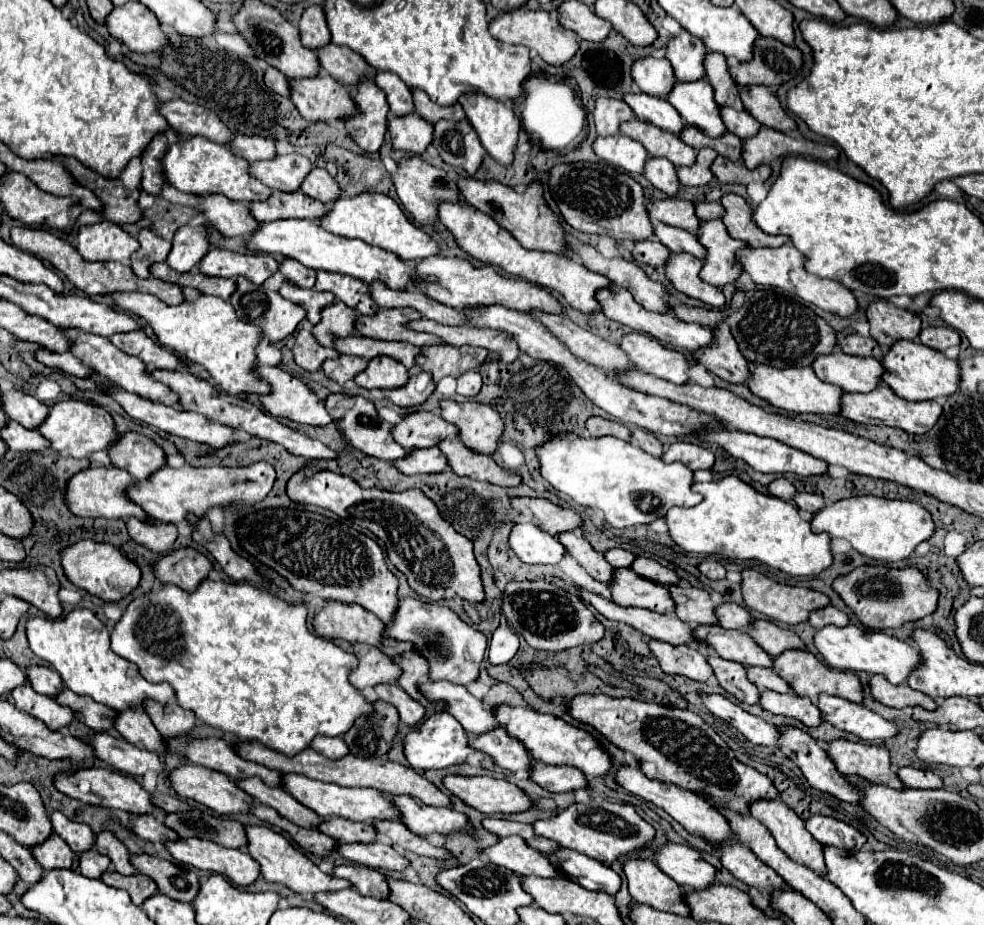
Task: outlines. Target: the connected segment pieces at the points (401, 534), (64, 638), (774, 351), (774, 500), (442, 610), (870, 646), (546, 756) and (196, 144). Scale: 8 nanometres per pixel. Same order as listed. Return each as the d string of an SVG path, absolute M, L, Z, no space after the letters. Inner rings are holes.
M302 469L288 481L288 497L296 503L316 505L336 513L342 519L350 519L356 525L372 531L378 539L386 539L388 557L398 571L402 571L410 587L430 599L462 597L470 603L482 601L480 567L472 553L472 541L458 535L454 527L440 517L438 507L418 489L402 493L382 489L362 489L354 479L332 471Z
M76 609L66 619L42 619L34 617L26 623L30 649L44 661L48 661L62 677L64 685L78 695L88 695L94 701L108 705L116 711L140 709L146 699L154 699L166 705L174 699L174 689L168 683L148 683L138 673L134 663L114 655L110 649L110 635L106 625L88 609Z
M738 291L726 309L700 309L674 305L674 315L686 323L698 323L714 331L722 321L730 325L740 353L754 365L772 367L810 367L816 357L830 355L836 347L836 331L810 307L778 291Z
M736 475L710 483L694 483L694 491L704 495L702 503L682 509L672 507L666 513L666 525L672 541L688 553L720 553L730 559L756 559L788 575L812 577L832 563L830 537L812 533L810 523L800 519L798 509L772 495L762 495Z
M400 599L398 615L394 615L394 623L388 623L386 635L392 639L402 639L414 643L416 651L424 655L430 663L428 677L432 681L450 681L456 685L468 685L480 675L480 661L486 649L486 637L474 627L466 625L452 609L424 603L418 599Z
M826 625L814 633L814 645L830 667L844 671L866 671L870 675L878 673L884 675L894 685L906 683L910 671L920 663L920 655L912 643L900 641L882 631L872 631L872 629L868 631L856 625L846 625L846 627Z
M498 707L496 717L502 727L506 727L508 735L514 735L520 739L526 749L532 753L534 759L544 761L546 765L568 765L568 767L578 767L582 773L588 777L604 777L612 769L612 755L600 747L600 743L594 739L592 733L572 727L570 723L562 721L560 717L554 715L544 715L536 713L530 707Z
M178 137L162 157L164 179L182 193L222 193L234 201L260 201L266 199L272 189L264 187L248 173L248 161L232 155L226 145L214 143L206 137Z

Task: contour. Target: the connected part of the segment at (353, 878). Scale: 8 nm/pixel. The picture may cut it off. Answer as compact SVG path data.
M340 865L332 871L334 877L348 879L358 893L376 897L376 899L388 899L390 897L390 887L386 883L386 875L362 865Z

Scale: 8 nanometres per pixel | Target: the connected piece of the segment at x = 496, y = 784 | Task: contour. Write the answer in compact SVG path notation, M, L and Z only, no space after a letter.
M448 775L444 785L466 805L482 813L522 813L532 807L532 797L520 787L492 777L462 777Z

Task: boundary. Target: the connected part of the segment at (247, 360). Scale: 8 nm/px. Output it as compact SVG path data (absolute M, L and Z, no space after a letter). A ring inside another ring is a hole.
M110 293L108 297L112 297L122 311L144 319L154 329L160 345L172 349L190 363L202 365L222 391L232 395L270 391L266 383L254 375L254 349L260 341L260 331L258 327L240 321L234 315L234 309L230 309L228 301L212 295L200 295L194 301L182 301L180 305L170 307L158 297L144 293Z

